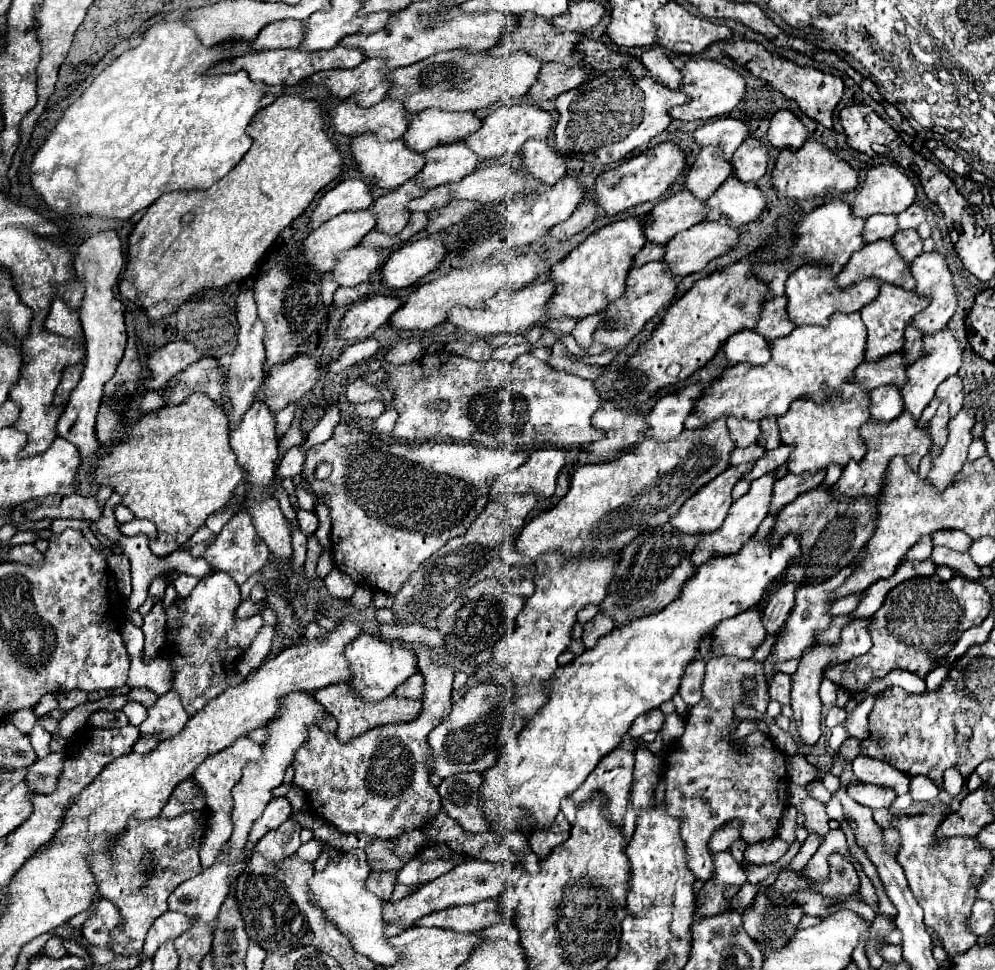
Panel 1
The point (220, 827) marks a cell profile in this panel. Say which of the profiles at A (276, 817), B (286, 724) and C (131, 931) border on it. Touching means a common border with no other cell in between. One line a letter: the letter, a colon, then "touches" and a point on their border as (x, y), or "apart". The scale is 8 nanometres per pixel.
A: apart
B: touches (236, 786)
C: touches (199, 849)

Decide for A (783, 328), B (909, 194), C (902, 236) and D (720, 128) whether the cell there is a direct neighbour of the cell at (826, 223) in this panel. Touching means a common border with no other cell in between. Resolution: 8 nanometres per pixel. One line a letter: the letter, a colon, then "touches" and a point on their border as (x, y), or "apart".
A: touches (775, 296)
B: touches (856, 215)
C: apart
D: apart

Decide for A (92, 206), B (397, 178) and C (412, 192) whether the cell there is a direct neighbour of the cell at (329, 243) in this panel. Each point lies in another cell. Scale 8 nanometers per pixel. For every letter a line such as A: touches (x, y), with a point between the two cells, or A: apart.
A: apart
B: apart
C: touches (376, 216)

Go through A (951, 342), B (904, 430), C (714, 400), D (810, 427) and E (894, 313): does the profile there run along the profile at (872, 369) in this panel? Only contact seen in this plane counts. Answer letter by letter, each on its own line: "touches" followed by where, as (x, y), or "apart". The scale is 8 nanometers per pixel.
A: touches (905, 376)
B: apart
C: touches (855, 369)
D: touches (861, 385)
E: touches (884, 356)

